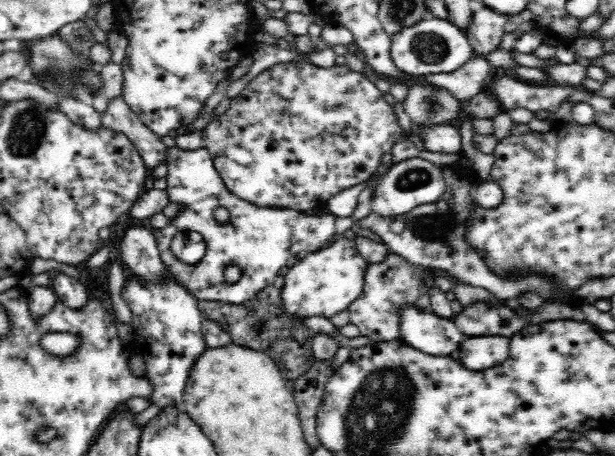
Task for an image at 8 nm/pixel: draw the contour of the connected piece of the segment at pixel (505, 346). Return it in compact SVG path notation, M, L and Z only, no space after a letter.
M505 335L499 337L471 337L461 345L461 363L467 369L487 369L505 363L511 355L511 339Z

